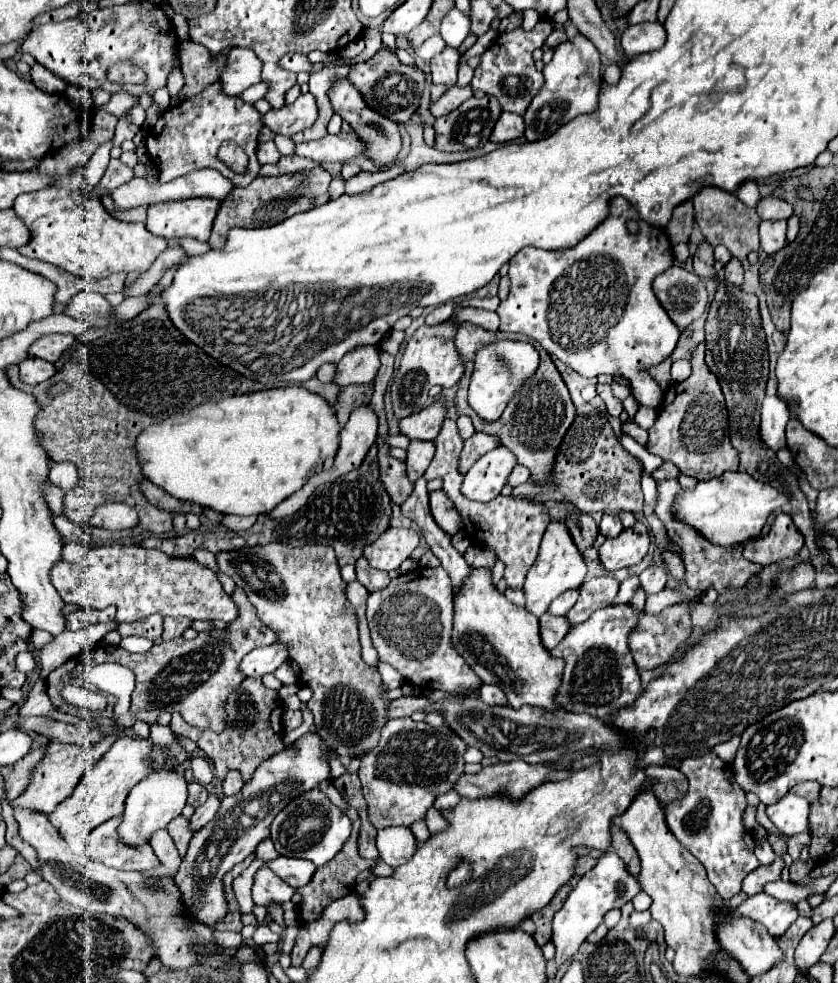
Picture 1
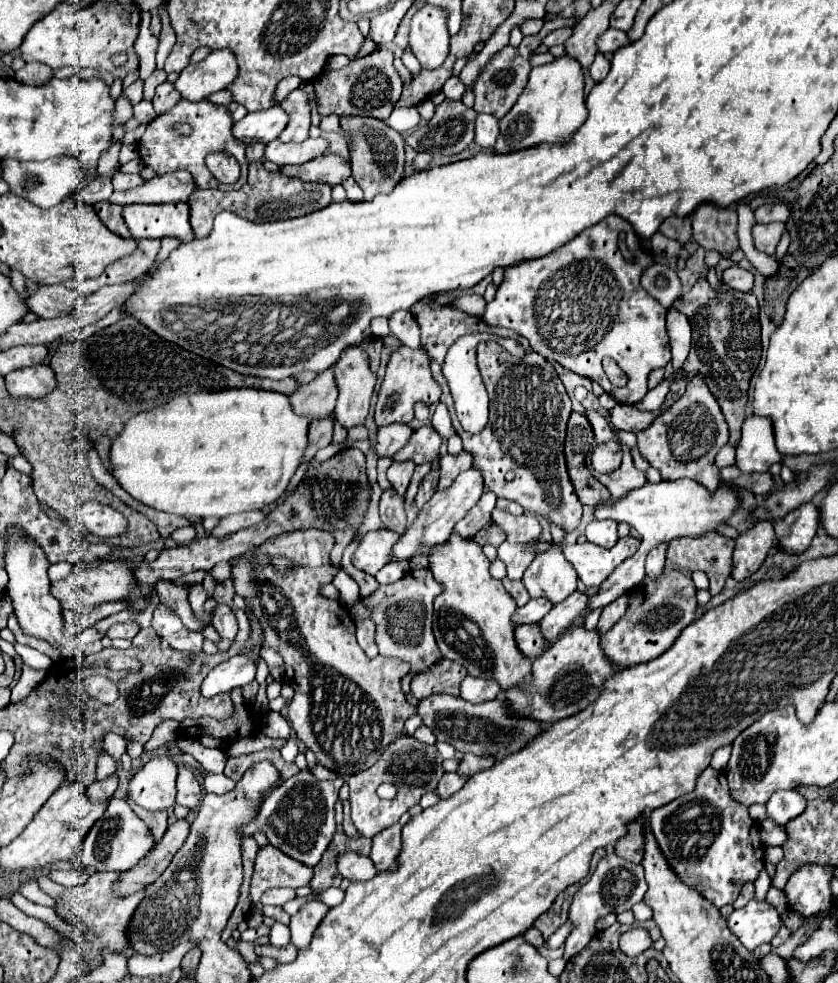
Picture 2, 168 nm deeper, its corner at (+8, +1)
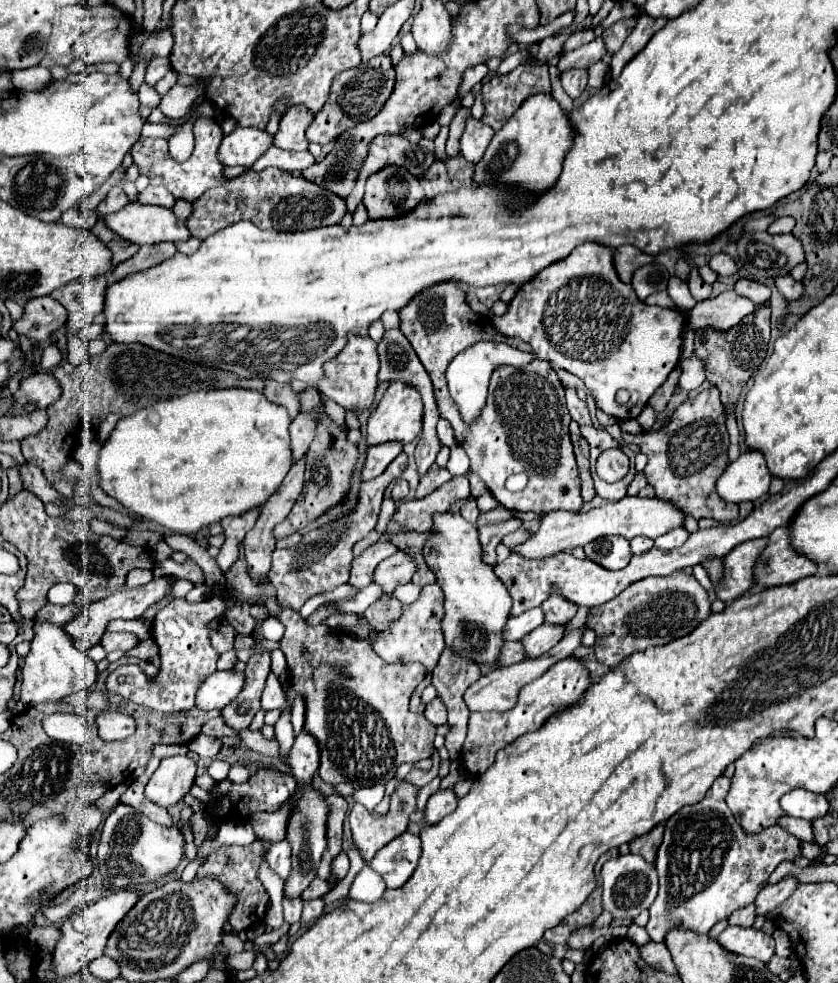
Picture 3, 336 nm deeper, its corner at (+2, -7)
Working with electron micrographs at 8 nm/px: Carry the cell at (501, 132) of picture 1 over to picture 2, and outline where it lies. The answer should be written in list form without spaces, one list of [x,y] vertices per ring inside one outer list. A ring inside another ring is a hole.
[[[478,115],[474,125],[474,143],[482,149],[490,149],[498,137],[498,119],[492,115]]]

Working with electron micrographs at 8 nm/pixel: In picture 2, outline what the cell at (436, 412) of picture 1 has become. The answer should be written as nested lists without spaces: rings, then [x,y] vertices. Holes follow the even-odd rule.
[[[386,425],[378,429],[376,435],[376,455],[378,457],[392,457],[392,453],[396,453],[400,449],[400,445],[404,445],[404,441],[408,441],[408,437],[412,435],[412,429],[408,425]]]

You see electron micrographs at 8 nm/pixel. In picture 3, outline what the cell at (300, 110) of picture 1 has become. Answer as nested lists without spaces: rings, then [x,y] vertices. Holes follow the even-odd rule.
[[[238,127],[222,139],[218,159],[226,167],[250,167],[262,153],[266,153],[266,149],[270,149],[270,145],[274,145],[274,135],[270,135],[266,129]]]

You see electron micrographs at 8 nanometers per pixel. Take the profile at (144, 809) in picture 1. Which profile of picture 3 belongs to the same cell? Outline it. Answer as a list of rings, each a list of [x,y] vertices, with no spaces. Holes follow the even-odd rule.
[[[170,757],[160,761],[160,767],[152,773],[146,785],[146,799],[168,809],[176,805],[194,785],[196,765],[188,757]]]

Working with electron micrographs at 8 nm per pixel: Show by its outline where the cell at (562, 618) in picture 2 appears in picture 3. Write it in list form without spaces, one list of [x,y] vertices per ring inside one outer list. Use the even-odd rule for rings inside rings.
[[[540,625],[532,633],[528,633],[522,643],[528,657],[540,657],[548,649],[552,649],[566,633],[566,625]]]

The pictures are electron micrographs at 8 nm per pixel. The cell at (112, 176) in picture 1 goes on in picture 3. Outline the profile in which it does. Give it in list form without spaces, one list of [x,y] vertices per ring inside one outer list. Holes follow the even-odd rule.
[[[148,185],[140,195],[140,203],[152,203],[152,205],[162,205],[162,207],[172,207],[174,205],[174,195],[164,187],[164,185]]]

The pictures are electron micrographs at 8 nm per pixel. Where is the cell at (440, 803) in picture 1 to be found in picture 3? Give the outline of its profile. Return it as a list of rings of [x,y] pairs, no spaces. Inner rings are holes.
[[[436,777],[432,783],[428,783],[426,787],[420,789],[420,793],[418,793],[418,809],[420,809],[420,811],[426,809],[426,801],[438,791],[438,787],[440,787],[440,781],[438,781],[438,777]]]

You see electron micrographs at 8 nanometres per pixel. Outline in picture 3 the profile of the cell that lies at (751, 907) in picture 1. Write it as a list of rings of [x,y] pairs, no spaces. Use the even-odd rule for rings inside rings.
[[[730,925],[718,935],[718,941],[724,949],[746,957],[756,957],[762,963],[768,963],[774,955],[774,939],[762,929]]]

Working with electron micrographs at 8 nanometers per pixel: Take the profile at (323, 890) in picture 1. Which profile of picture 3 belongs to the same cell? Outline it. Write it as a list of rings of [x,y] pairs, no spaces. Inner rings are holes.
[[[342,795],[328,797],[330,815],[328,815],[328,849],[322,855],[322,865],[318,867],[318,877],[328,879],[332,887],[338,885],[338,879],[330,873],[330,861],[342,851],[342,823],[348,811],[348,802]]]

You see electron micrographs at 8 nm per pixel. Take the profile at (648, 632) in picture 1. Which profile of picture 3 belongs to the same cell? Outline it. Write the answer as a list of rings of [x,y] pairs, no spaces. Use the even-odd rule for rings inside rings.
[[[674,571],[666,577],[646,577],[642,581],[636,581],[606,605],[592,607],[588,627],[594,629],[594,623],[606,623],[604,635],[596,647],[596,659],[598,663],[614,669],[636,651],[660,647],[688,635],[708,615],[710,599],[702,585],[690,571]]]

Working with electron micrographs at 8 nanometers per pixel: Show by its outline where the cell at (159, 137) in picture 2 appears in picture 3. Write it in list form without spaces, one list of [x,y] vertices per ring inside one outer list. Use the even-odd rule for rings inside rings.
[[[210,117],[194,119],[194,137],[196,137],[194,153],[184,163],[178,163],[178,161],[174,161],[170,157],[166,139],[140,139],[140,141],[136,141],[134,147],[132,147],[134,163],[138,165],[142,175],[148,175],[148,177],[160,175],[164,179],[166,189],[174,197],[186,199],[186,201],[196,201],[206,189],[214,189],[218,185],[226,185],[226,181],[232,181],[232,179],[222,173],[224,165],[218,161],[218,145],[220,145],[220,141],[224,137],[220,123],[216,119],[210,119]]]

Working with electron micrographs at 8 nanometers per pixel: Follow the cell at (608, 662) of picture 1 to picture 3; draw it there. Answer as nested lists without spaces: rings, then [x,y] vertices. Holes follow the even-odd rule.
[[[568,657],[552,665],[542,677],[530,681],[520,689],[518,703],[510,711],[490,711],[490,713],[470,713],[468,721],[468,737],[464,741],[462,749],[462,763],[464,769],[472,775],[482,775],[490,765],[496,761],[496,753],[514,743],[518,737],[530,731],[538,731],[550,717],[562,713],[564,709],[570,709],[572,705],[578,703],[578,699],[584,697],[584,693],[592,685],[590,671],[582,665],[582,659],[578,657]]]

